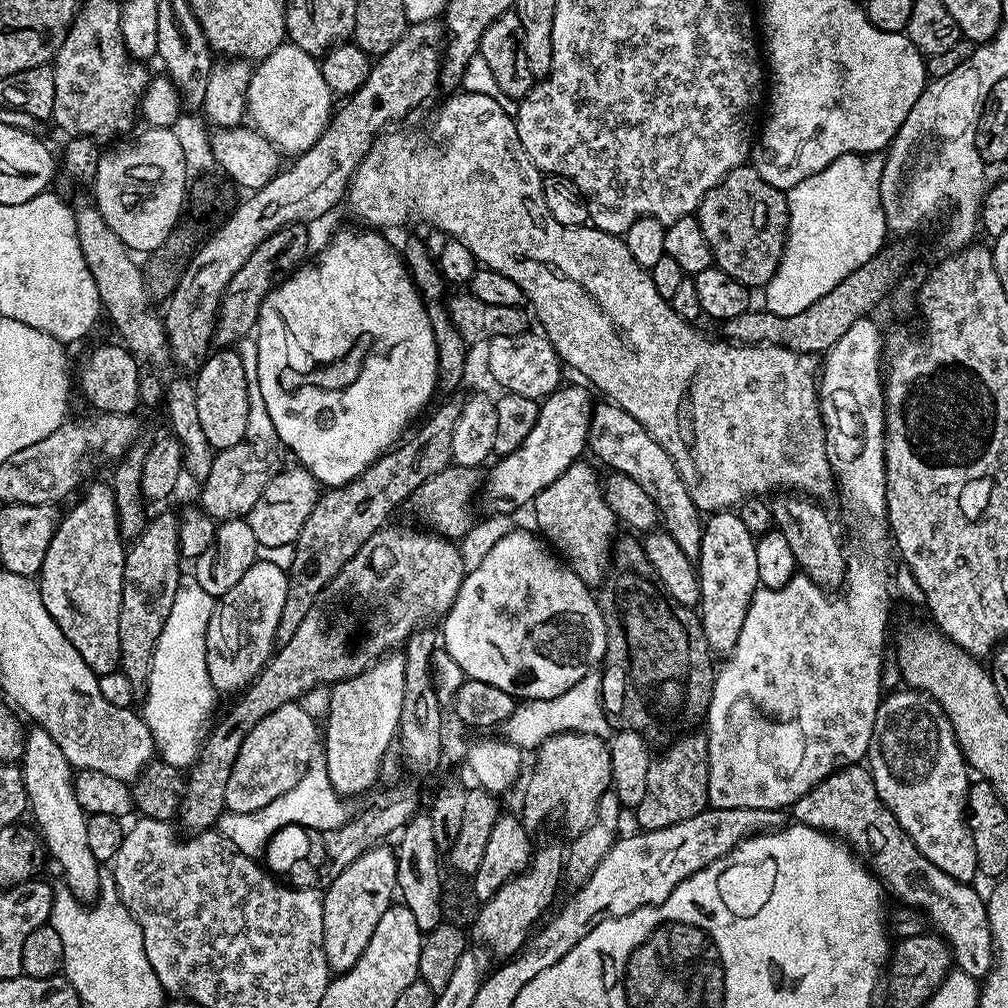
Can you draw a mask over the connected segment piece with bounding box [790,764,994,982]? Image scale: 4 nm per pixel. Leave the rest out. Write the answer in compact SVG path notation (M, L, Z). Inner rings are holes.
M860 764L837 767L836 771L831 772L818 787L802 794L802 798L794 801L790 809L790 816L795 823L805 824L820 832L827 832L837 840L844 841L867 865L881 885L887 891L889 888L897 896L897 901L901 905L908 905L924 912L929 925L951 944L952 958L959 971L970 974L978 982L983 981L984 977L991 972L994 963L994 945L985 897L979 896L972 884L963 884L960 880L950 878L950 874L938 870L938 866L934 866L934 862L930 862L930 858L926 858L922 854L922 850L918 850L918 846L914 846L914 842L906 834L906 830L902 830L898 818L894 818L894 814L890 814L890 810L884 805L882 798L878 798L874 778L867 767Z

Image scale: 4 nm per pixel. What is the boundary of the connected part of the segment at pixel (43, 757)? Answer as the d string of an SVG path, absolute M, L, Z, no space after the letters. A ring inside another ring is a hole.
M33 727L25 735L22 775L24 789L28 792L30 816L36 819L35 827L47 855L53 856L60 866L63 883L70 886L76 900L86 904L95 901L100 892L102 869L94 854L90 854L86 839L88 816L76 797L74 769L66 754L62 754L58 742L54 742L42 727Z

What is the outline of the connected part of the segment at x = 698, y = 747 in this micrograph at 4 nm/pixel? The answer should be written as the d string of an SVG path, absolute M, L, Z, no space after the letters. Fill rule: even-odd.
M700 730L673 739L661 751L665 752L653 759L650 770L646 770L646 795L634 810L637 829L666 830L666 826L678 826L678 822L686 822L686 818L694 818L709 807L708 737L703 731L696 731Z

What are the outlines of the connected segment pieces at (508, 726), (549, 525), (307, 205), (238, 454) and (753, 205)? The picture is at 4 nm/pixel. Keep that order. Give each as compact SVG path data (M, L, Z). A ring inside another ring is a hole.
M593 670L583 676L581 682L576 682L569 690L550 699L532 699L519 701L515 711L502 725L503 737L521 750L534 750L540 746L542 741L550 736L556 736L564 732L582 732L594 734L607 739L612 732L610 730L609 715L605 712L601 702L601 676L600 672Z
M584 463L571 464L566 471L558 474L558 478L550 482L546 490L542 490L532 499L530 511L536 515L536 524L541 532L539 535L563 557L572 572L578 574L578 578L582 578L584 584L599 586L604 583L604 577L608 574L608 565L612 559L612 546L618 536L618 531L616 532L618 519L612 507L604 499L601 477L596 477L595 470Z
M439 19L409 24L408 29L386 50L382 55L375 57L370 74L363 86L352 96L343 101L344 104L335 111L329 119L327 128L324 129L318 142L310 150L299 153L292 165L277 172L276 177L266 186L262 186L254 193L245 195L245 200L240 205L237 203L223 217L224 225L205 242L193 251L189 261L184 266L184 273L180 276L178 286L167 297L168 309L163 309L164 332L168 335L168 350L171 363L185 368L189 374L199 372L202 361L209 355L216 335L216 315L220 313L220 303L224 297L226 286L230 286L230 278L242 270L246 258L258 250L258 246L270 234L274 234L280 228L288 224L309 222L324 216L339 200L343 201L348 195L348 189L352 183L358 166L366 158L366 154L372 145L380 139L382 133L389 127L391 120L400 120L408 116L423 100L432 96L432 91L437 91L440 83L440 61L442 59L441 41L444 38L444 29Z
M245 442L219 449L213 455L210 474L203 481L204 490L198 501L199 507L205 515L217 522L247 517L254 502L258 502L258 498L262 498L262 490L266 490L266 486L273 478L273 473L268 472L268 464L259 451L263 452L259 447Z
M755 166L735 168L730 174L726 174L726 178L722 178L722 182L718 182L718 186L714 186L714 190L710 190L702 198L694 215L702 226L706 242L710 242L715 267L730 274L730 278L738 278L738 282L742 282L750 290L763 289L770 278L774 278L788 241L788 198L781 189L770 186L770 182L766 182L766 178L758 174Z

